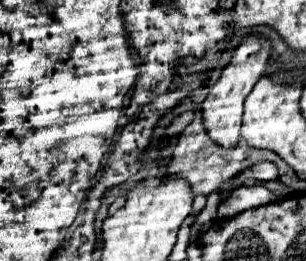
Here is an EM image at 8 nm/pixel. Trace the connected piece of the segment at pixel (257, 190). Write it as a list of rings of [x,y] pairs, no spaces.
[[[251,185],[251,187],[239,187],[235,189],[227,201],[219,205],[219,219],[235,217],[247,209],[255,209],[259,205],[265,205],[271,197],[271,191],[265,185]]]

